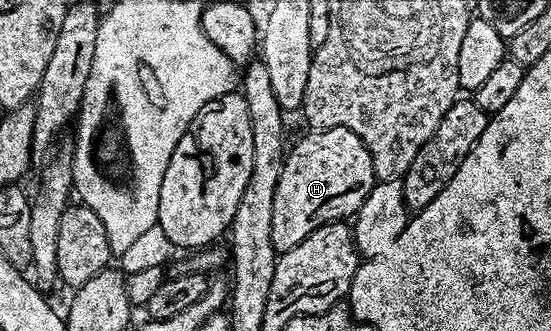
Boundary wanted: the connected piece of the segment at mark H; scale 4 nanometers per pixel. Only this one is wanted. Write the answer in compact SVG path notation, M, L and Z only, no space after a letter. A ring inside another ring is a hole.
M330 128L329 130L312 130L297 144L287 151L282 168L282 176L278 176L278 188L274 188L274 224L270 228L272 243L277 252L283 252L302 244L310 232L328 222L351 219L362 208L366 196L376 185L378 179L374 172L374 164L370 160L370 152L366 144L350 128Z

